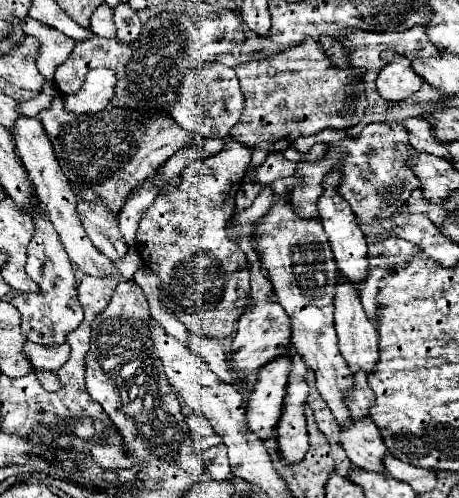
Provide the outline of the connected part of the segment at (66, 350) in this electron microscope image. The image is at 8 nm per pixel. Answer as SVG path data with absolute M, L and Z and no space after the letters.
M27 341L25 345L25 351L27 351L27 357L33 361L33 367L35 369L59 369L63 367L63 363L69 359L69 353L71 353L71 347L67 343L59 345L59 347L39 347L31 341Z

